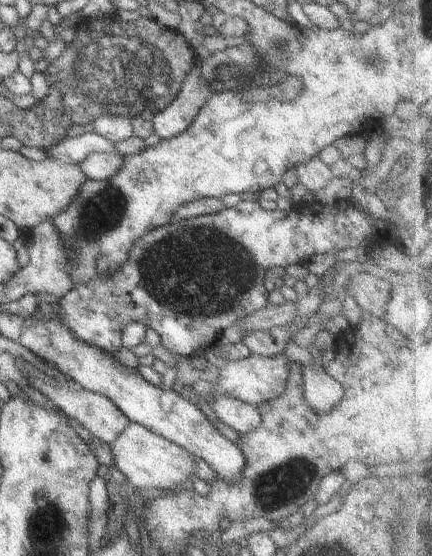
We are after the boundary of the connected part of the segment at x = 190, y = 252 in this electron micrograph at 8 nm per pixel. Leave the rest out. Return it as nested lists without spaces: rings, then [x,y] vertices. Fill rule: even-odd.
[[[242,200],[236,203],[233,207],[224,208],[223,210],[217,211],[213,214],[206,214],[205,216],[196,216],[193,218],[188,218],[187,220],[182,220],[179,222],[168,222],[162,227],[157,227],[146,232],[143,236],[140,236],[134,245],[130,248],[128,252],[126,261],[118,268],[116,271],[107,272],[98,276],[94,280],[89,282],[80,282],[79,284],[74,284],[63,296],[60,296],[58,302],[55,304],[45,304],[38,303],[32,314],[37,318],[46,318],[51,320],[56,320],[59,324],[62,324],[65,328],[69,329],[69,332],[73,333],[73,336],[80,340],[81,342],[88,342],[91,346],[96,346],[102,349],[106,353],[112,354],[114,351],[118,350],[123,345],[120,341],[121,329],[130,322],[141,323],[145,328],[150,327],[152,331],[155,331],[160,338],[159,343],[162,344],[164,349],[169,352],[182,355],[187,357],[192,351],[198,352],[201,348],[209,347],[214,345],[215,338],[217,334],[232,325],[237,319],[248,315],[249,313],[255,312],[256,310],[262,309],[268,304],[267,296],[268,292],[264,288],[262,281],[268,275],[268,270],[279,265],[285,267],[289,264],[298,263],[305,265],[310,257],[318,255],[318,253],[324,253],[331,249],[346,249],[347,247],[366,247],[368,250],[372,251],[372,238],[370,237],[371,231],[368,229],[367,219],[370,219],[370,215],[366,208],[362,208],[358,205],[352,205],[351,201],[346,201],[338,207],[332,207],[332,204],[321,204],[320,211],[315,213],[309,204],[293,205],[288,211],[282,210],[264,210],[260,208],[257,201],[254,200]],[[60,305],[60,309],[64,311],[62,317],[58,317],[55,313],[55,308]]]

